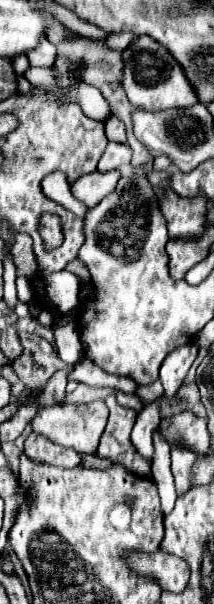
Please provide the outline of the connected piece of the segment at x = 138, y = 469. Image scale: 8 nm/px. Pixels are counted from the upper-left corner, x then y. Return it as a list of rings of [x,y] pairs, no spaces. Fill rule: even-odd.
[[[114,395],[107,396],[104,402],[108,407],[109,416],[104,430],[106,436],[100,438],[100,444],[106,444],[106,448],[102,448],[102,452],[100,452],[100,446],[98,446],[96,454],[102,458],[110,458],[116,464],[124,464],[130,472],[150,478],[148,460],[144,460],[134,450],[130,436],[128,436],[128,432],[134,426],[134,420],[128,416],[128,410],[117,403]]]

